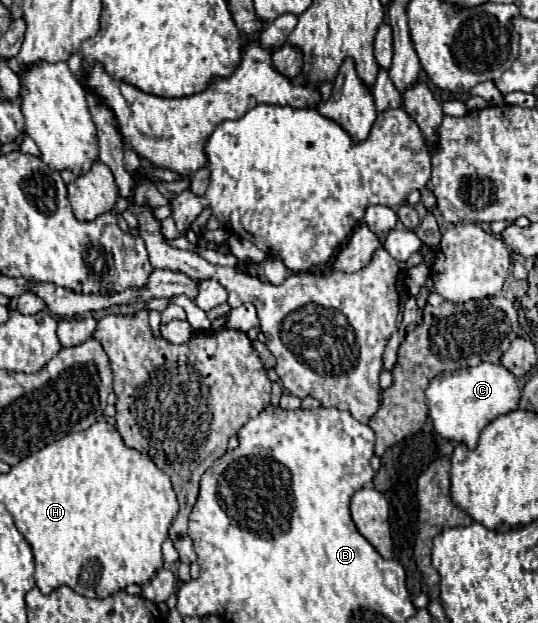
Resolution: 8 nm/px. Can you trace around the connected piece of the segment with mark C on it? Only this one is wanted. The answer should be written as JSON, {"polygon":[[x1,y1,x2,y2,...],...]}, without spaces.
{"polygon":[[481,363,465,371,441,373,427,387,429,417,433,421,435,431,443,439,465,443,469,449,477,447,479,433,493,419,511,413,519,407,519,397,521,391,517,379,503,365,493,365,493,363]]}

